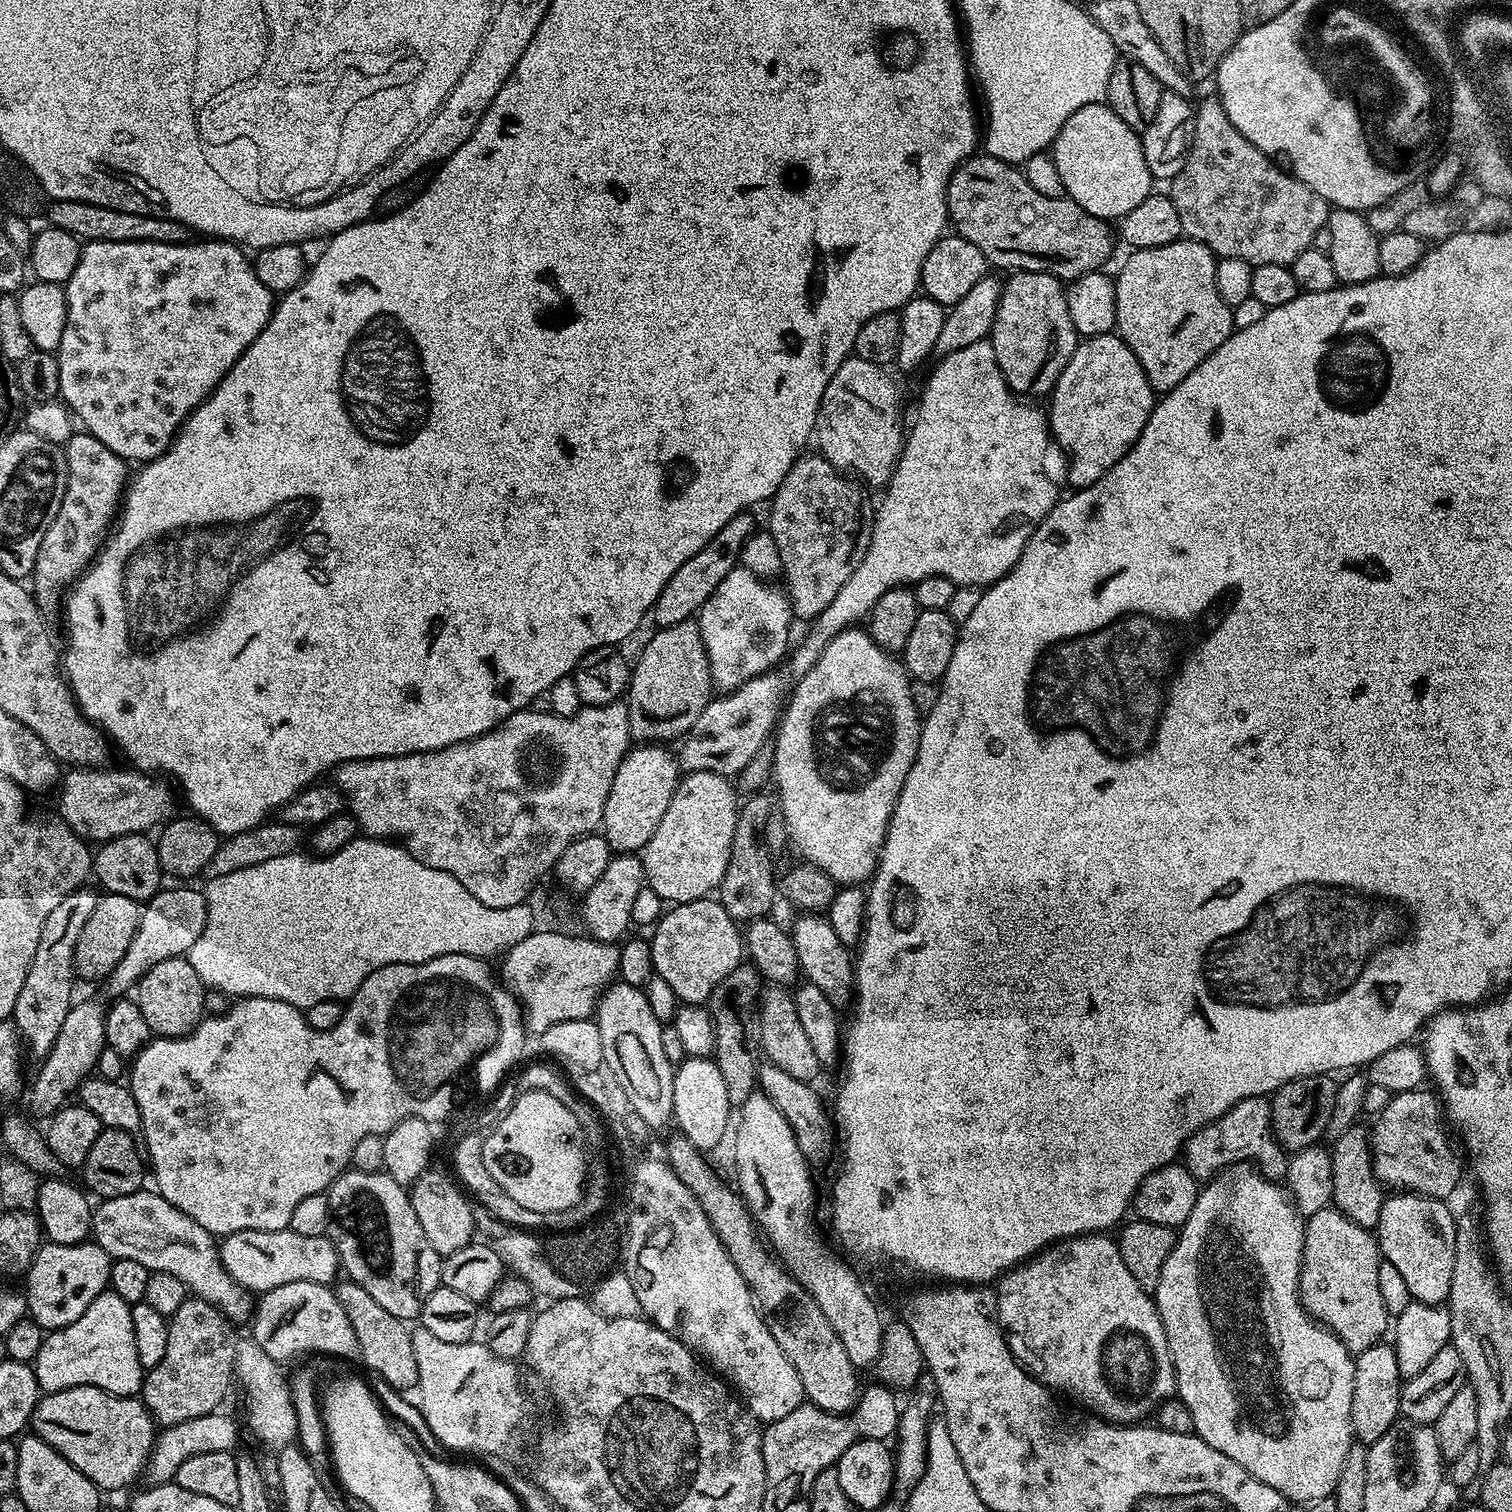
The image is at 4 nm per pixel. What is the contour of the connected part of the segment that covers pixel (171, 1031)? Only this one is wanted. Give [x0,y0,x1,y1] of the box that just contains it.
[134,956,206,1037]

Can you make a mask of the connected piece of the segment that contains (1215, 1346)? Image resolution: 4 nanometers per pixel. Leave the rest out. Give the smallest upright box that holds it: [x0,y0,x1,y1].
[1154,1162,1356,1504]

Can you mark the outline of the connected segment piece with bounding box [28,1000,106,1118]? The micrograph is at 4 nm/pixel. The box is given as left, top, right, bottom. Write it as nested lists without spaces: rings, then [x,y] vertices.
[[[84,1000],[73,1003],[72,1008],[66,1014],[66,1022],[62,1022],[62,1030],[58,1030],[58,1038],[54,1040],[54,1046],[48,1051],[47,1056],[39,1063],[40,1073],[28,1092],[28,1104],[43,1118],[51,1118],[69,1103],[68,1095],[75,1093],[85,1080],[89,1079],[96,1072],[98,1058],[106,1047],[104,1043],[104,1014],[106,1008],[96,1000]]]

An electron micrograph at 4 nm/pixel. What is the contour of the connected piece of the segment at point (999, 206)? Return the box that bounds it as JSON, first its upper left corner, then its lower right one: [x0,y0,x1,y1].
[948,154,1114,282]

